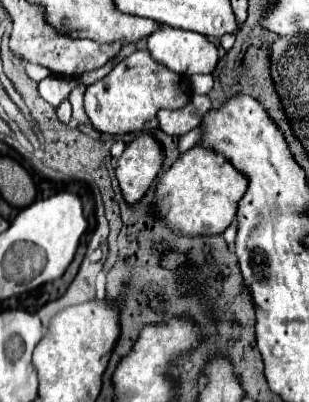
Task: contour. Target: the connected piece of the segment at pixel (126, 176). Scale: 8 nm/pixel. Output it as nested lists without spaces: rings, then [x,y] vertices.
[[[142,133],[132,143],[128,143],[116,163],[116,179],[128,205],[140,203],[154,177],[162,169],[162,161],[162,149],[150,133]]]

